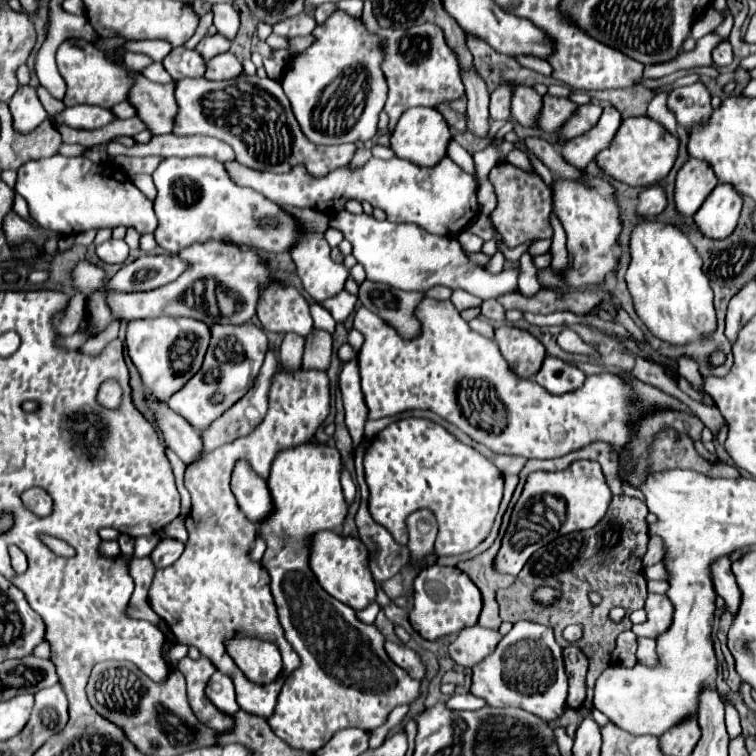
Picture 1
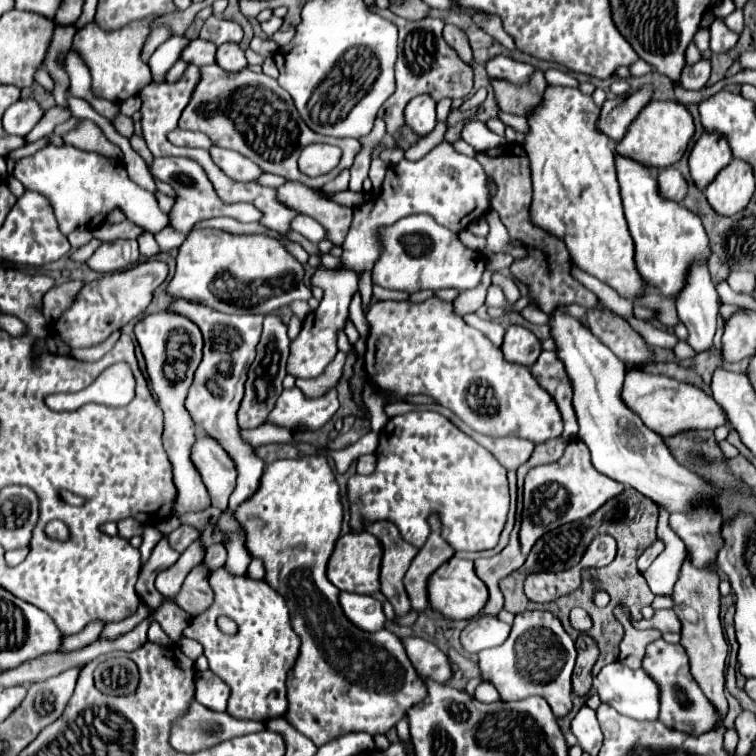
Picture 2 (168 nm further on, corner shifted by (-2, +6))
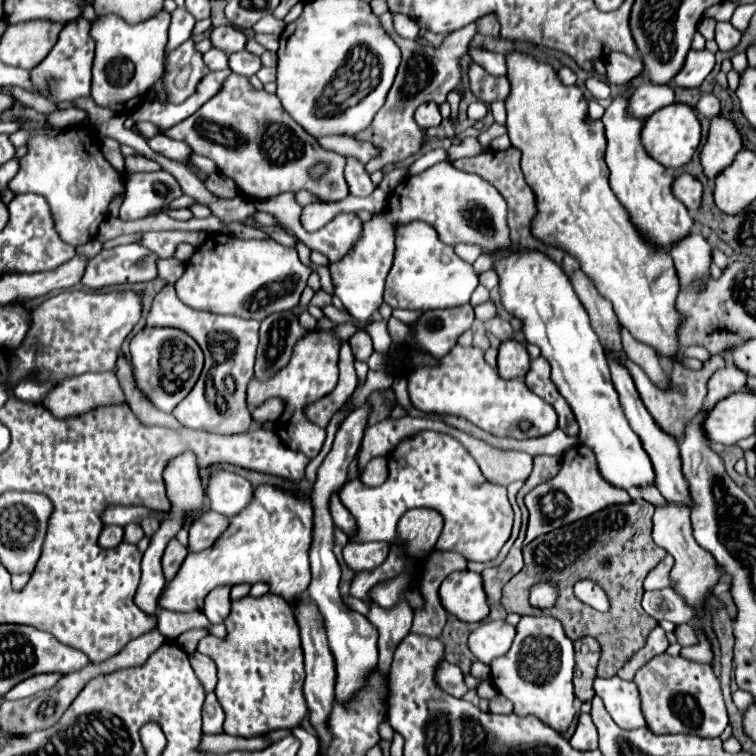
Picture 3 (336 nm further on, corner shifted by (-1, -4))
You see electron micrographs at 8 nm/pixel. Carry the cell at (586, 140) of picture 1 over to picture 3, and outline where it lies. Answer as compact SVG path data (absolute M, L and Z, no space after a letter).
M644 80L630 92L628 112L634 118L646 120L650 114L672 102L674 102L674 90L670 86L658 86L652 84L650 80Z

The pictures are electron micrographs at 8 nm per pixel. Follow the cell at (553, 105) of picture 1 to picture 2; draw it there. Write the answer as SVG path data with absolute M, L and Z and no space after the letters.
M535 70L529 76L529 80L521 86L511 84L507 80L497 80L497 78L489 78L489 82L493 86L499 108L511 114L519 114L519 116L527 116L533 110L533 106L541 100L547 86L545 76L539 70Z

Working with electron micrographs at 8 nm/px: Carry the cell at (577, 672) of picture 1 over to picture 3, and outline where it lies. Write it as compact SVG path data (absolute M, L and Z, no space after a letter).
M584 636L578 642L574 642L576 648L576 668L574 668L574 694L582 702L590 702L594 698L592 682L596 678L596 666L600 660L600 644Z

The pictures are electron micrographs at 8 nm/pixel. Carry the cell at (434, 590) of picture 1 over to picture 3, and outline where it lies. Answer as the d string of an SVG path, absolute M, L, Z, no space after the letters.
M470 570L450 574L440 586L440 600L446 612L462 622L480 622L490 612L482 578Z

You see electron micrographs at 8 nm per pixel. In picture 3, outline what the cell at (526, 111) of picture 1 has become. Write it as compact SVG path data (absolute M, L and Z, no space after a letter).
M468 50L468 54L472 56L472 60L482 66L486 72L494 74L494 76L506 76L508 68L506 68L506 56L500 52L488 52L488 50Z

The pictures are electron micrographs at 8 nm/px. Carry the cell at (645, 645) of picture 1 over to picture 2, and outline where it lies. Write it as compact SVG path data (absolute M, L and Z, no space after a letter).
M655 640L647 646L645 658L641 662L643 670L651 674L651 678L659 686L659 702L661 702L661 712L659 720L675 730L681 732L691 732L691 734L701 734L717 726L721 714L717 708L707 700L707 696L701 692L699 684L689 672L689 658L687 652L683 650L681 644L669 644L665 640Z

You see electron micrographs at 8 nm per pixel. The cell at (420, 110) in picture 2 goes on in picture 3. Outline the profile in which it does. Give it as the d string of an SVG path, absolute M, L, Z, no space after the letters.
M426 102L422 104L416 114L414 114L414 120L420 128L434 128L442 122L442 116L440 116L440 110L438 110L438 104L434 102Z

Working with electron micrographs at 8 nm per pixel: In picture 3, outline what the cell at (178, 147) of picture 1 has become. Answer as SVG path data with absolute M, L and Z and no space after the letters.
M158 134L158 136L150 138L150 140L148 140L148 146L150 146L154 152L158 152L158 154L170 158L170 160L186 162L186 160L192 156L192 148L190 148L186 142L172 140L172 138L164 136L164 134Z

